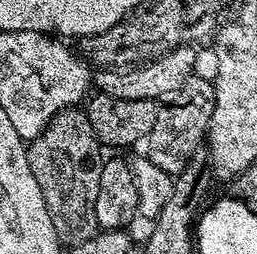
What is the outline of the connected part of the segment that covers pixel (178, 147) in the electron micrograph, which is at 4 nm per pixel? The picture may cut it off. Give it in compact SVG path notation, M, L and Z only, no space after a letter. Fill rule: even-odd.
M195 75L181 85L175 93L170 94L158 105L156 123L152 123L152 131L144 139L145 156L149 157L160 171L177 175L188 167L188 159L200 148L203 148L210 131L210 120L214 110L214 83L206 81L201 75Z

